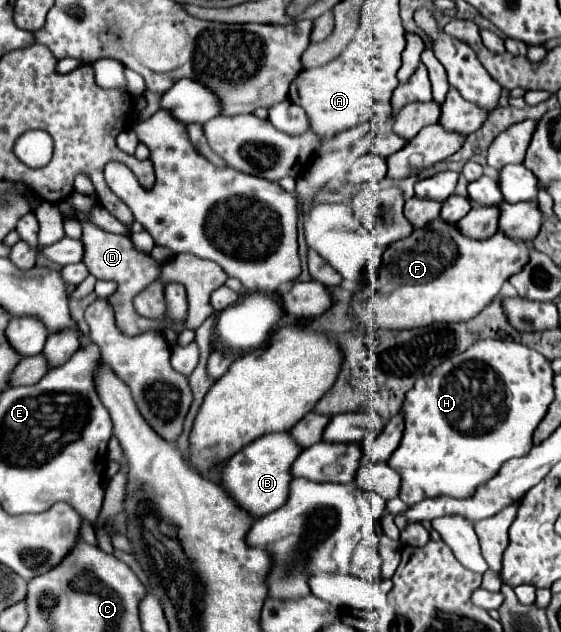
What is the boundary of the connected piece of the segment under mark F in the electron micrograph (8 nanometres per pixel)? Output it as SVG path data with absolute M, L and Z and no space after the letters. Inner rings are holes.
M432 220L424 228L414 228L414 232L392 244L382 256L378 292L368 294L368 288L356 292L352 300L352 314L356 322L368 322L374 328L386 330L408 330L428 326L432 322L464 322L474 318L482 308L486 308L500 292L502 284L526 266L530 260L530 242L514 240L498 230L486 240L474 240L464 236L456 224L446 224L446 220Z

